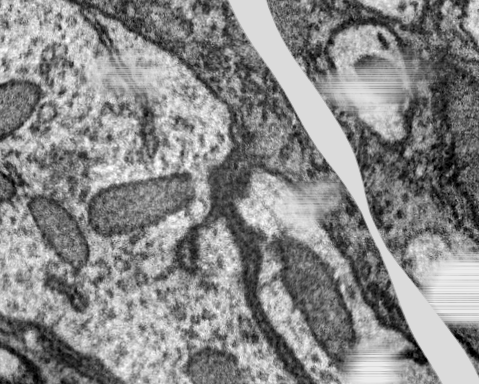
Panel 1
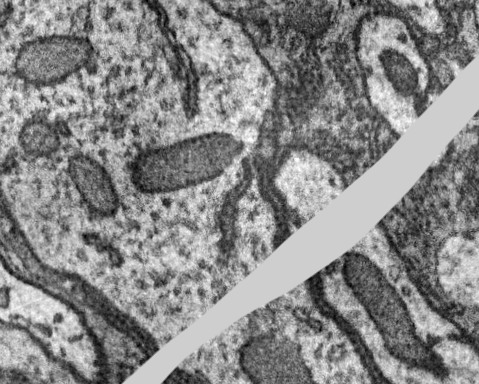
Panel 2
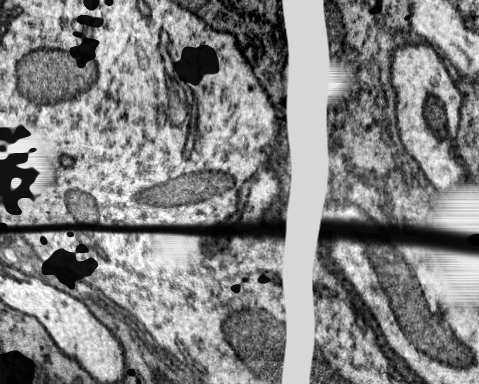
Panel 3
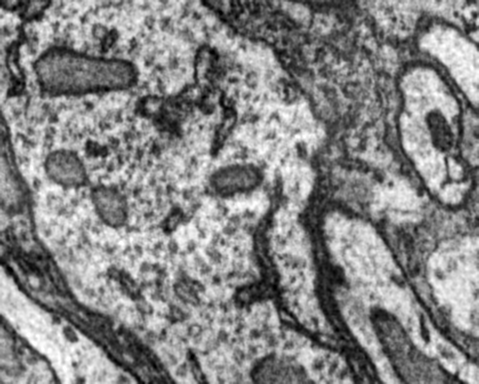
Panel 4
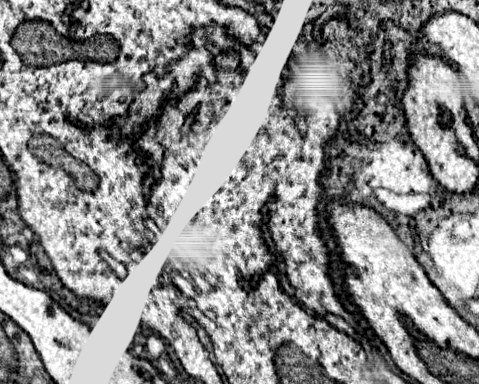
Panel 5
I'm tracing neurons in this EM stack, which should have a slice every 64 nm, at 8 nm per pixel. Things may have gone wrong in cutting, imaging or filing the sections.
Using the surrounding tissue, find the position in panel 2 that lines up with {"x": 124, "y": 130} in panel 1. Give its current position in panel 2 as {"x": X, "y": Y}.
{"x": 161, "y": 90}

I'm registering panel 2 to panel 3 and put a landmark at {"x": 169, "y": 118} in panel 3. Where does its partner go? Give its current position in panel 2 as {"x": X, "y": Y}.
{"x": 172, "y": 79}

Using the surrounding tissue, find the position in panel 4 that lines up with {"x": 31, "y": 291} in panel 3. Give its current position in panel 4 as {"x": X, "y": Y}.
{"x": 47, "y": 329}

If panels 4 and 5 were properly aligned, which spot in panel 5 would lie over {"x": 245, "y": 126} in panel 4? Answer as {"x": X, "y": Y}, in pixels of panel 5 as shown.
{"x": 219, "y": 98}

